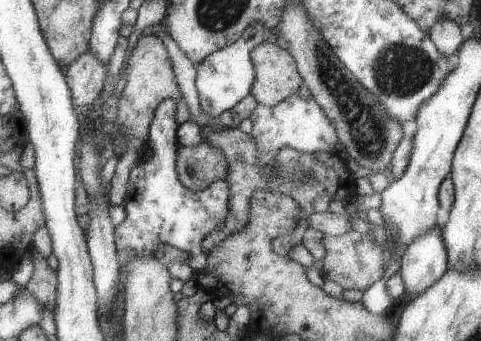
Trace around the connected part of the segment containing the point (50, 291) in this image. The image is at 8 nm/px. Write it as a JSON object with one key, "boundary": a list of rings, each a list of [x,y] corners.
{"boundary":[[[34,249],[27,253],[20,251],[19,254],[29,255],[32,258],[32,266],[34,266],[34,272],[32,272],[32,276],[26,284],[25,291],[32,294],[32,298],[45,311],[54,310],[56,297],[55,270],[50,270],[44,256],[40,256]]]}

